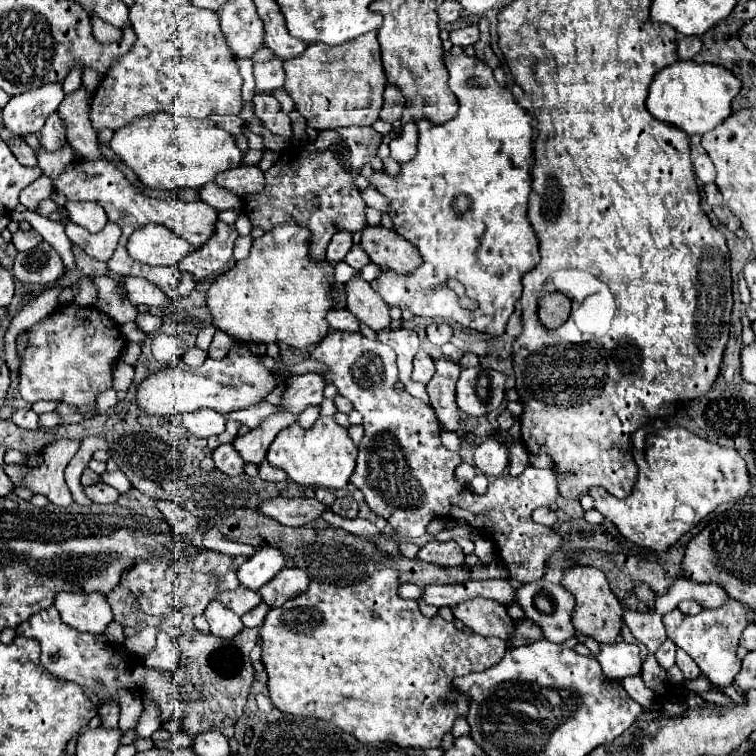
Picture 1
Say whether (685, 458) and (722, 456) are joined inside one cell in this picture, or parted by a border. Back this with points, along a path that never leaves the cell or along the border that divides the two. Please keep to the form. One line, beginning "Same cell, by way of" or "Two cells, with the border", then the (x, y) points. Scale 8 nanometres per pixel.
Same cell, by way of (704, 458)

